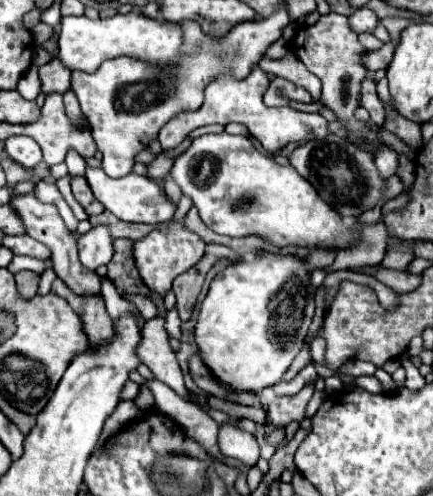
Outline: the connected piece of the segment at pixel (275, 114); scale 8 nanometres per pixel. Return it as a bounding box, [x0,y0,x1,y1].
[158,65,330,153]

